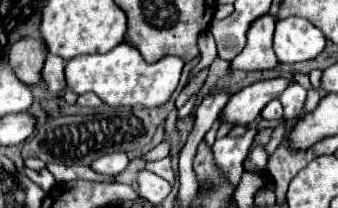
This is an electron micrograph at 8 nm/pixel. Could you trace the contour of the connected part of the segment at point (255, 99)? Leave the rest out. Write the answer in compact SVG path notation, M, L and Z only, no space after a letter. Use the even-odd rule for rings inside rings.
M275 77L275 79L267 79L267 81L259 81L253 83L245 89L241 89L239 93L235 93L229 103L225 105L225 109L221 111L223 121L233 121L237 125L249 125L253 123L261 109L277 99L289 85L293 83L293 79L285 79L285 77Z

